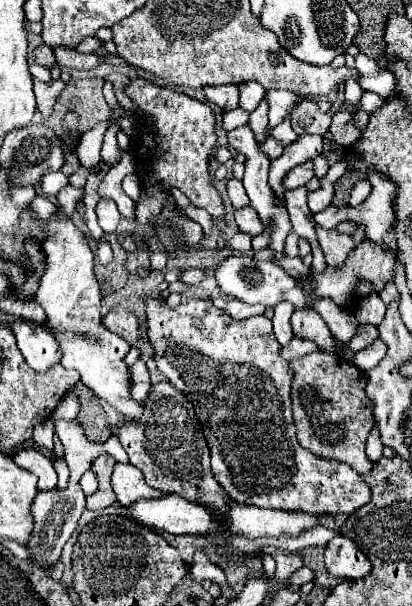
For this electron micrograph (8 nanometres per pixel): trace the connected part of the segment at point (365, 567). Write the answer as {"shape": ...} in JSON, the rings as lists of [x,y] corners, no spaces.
{"shape":[[[334,537],[326,545],[326,569],[340,579],[362,579],[372,571],[368,557],[346,537]]]}

